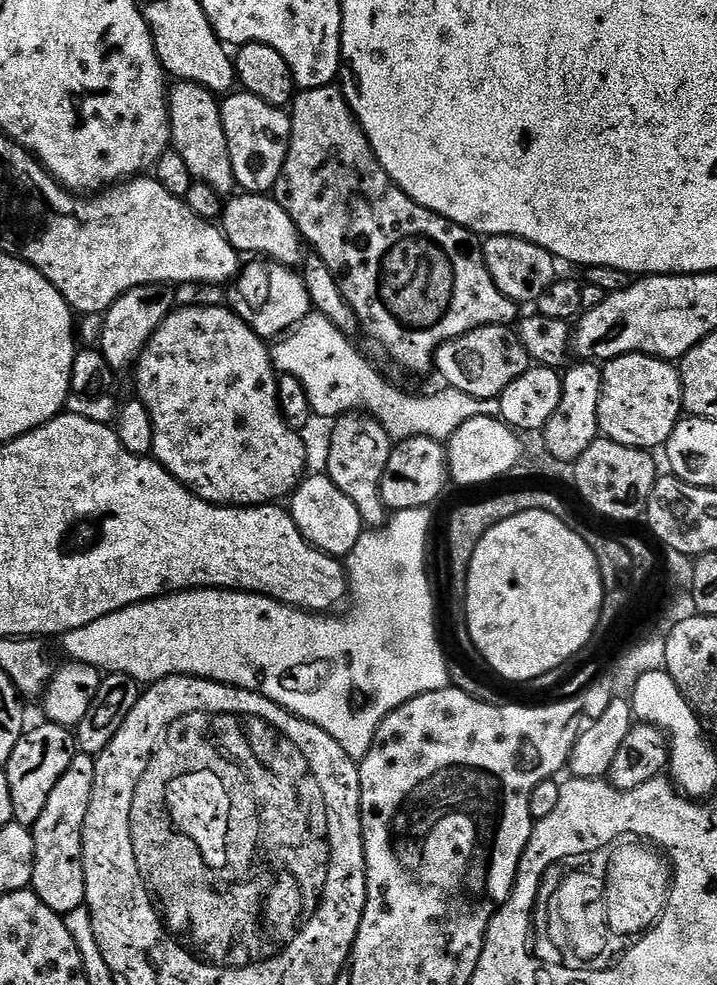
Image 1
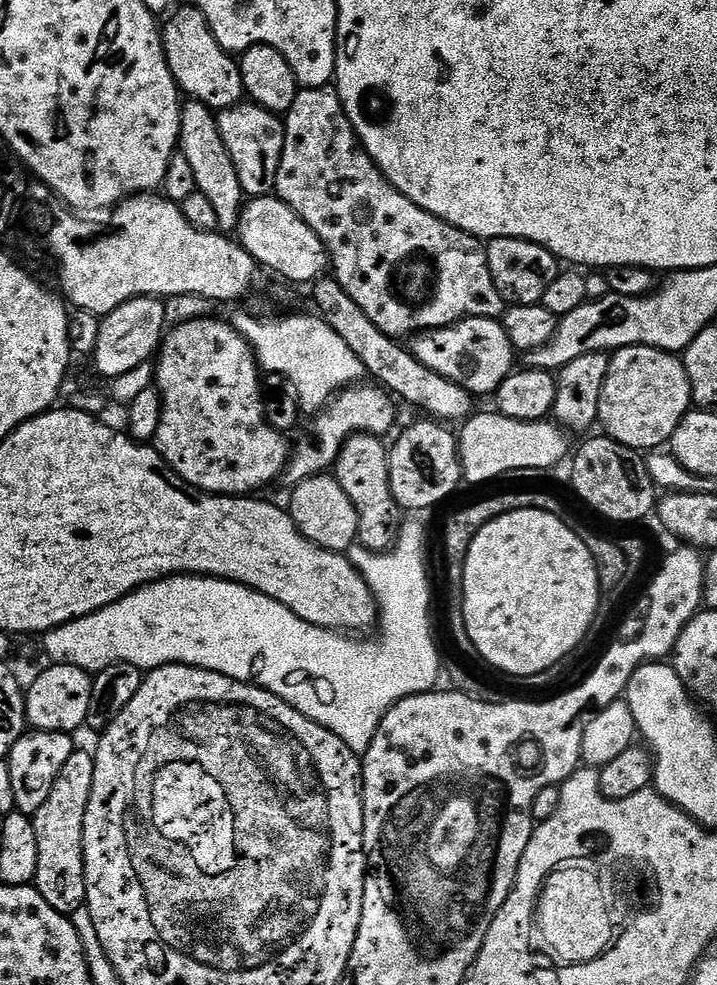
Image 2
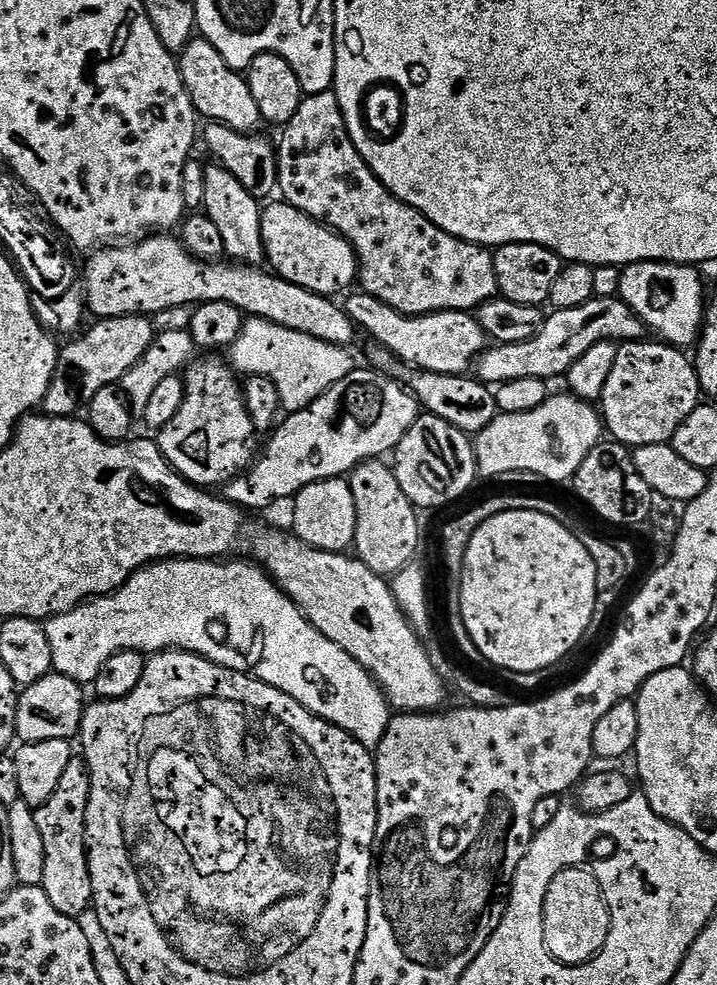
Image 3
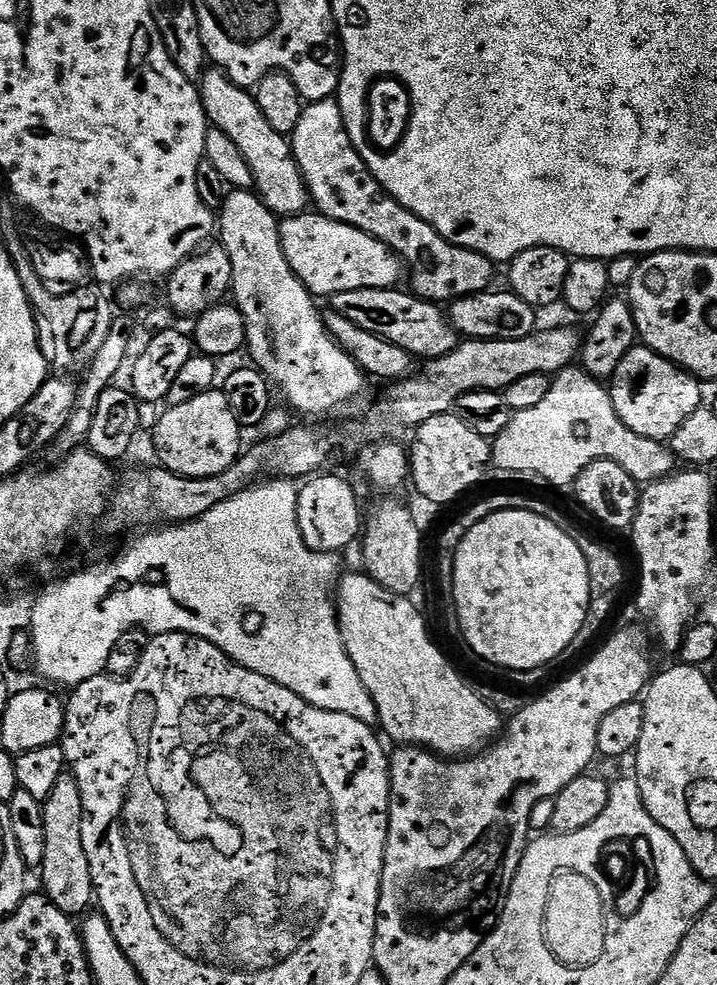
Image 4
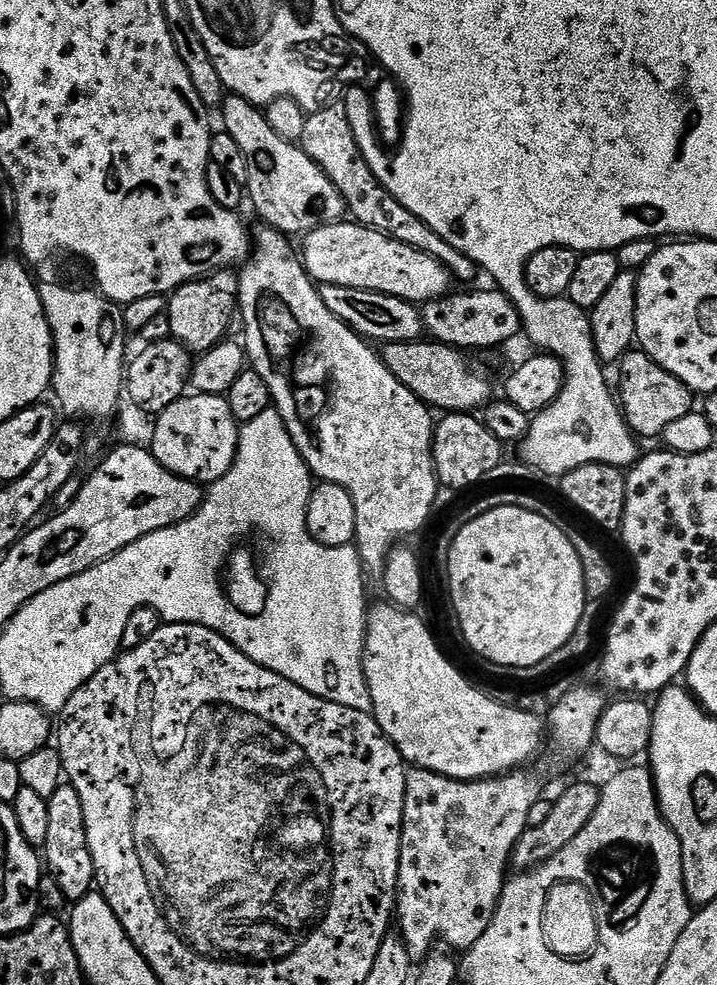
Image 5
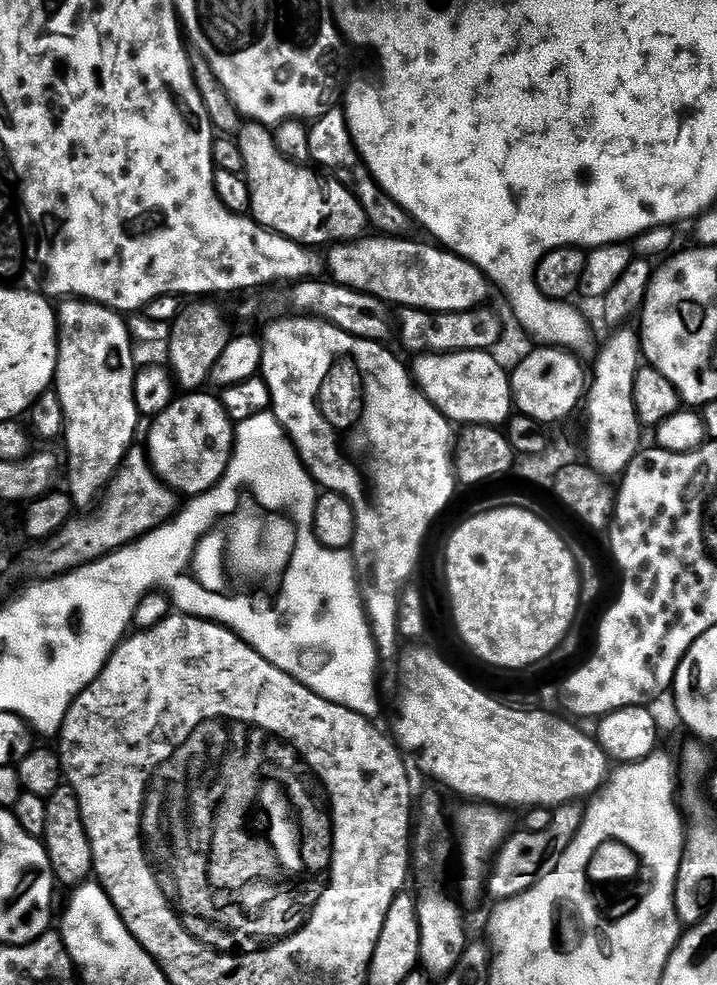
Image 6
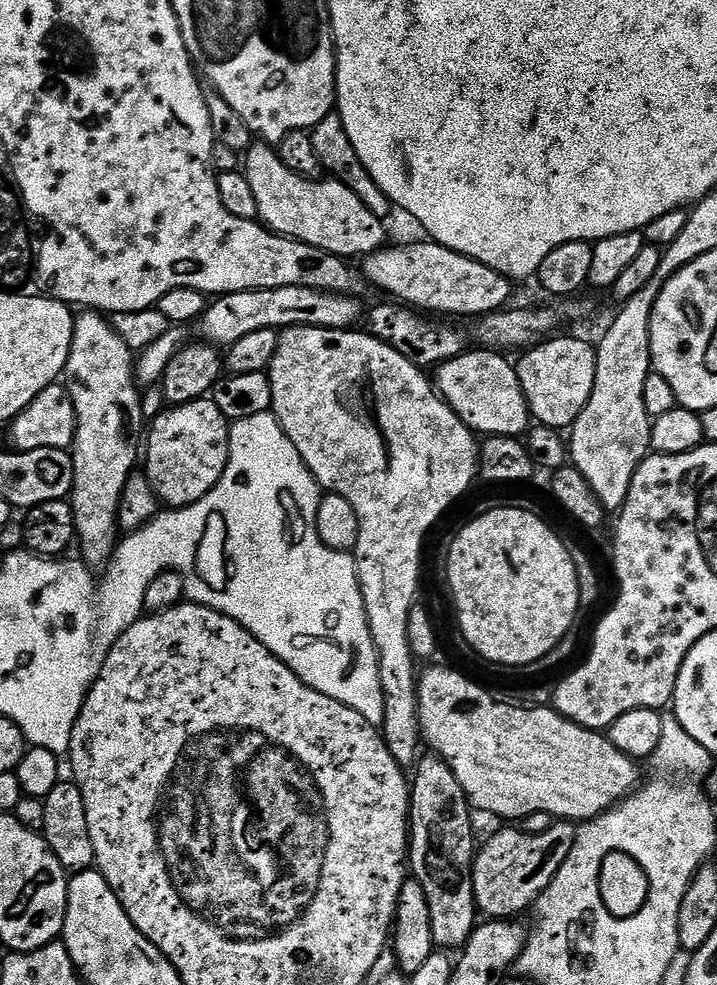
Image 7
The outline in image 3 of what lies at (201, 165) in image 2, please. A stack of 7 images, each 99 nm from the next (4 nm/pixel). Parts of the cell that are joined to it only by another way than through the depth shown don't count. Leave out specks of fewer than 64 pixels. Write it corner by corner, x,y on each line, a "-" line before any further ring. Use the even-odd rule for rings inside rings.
215,162
209,163
206,167
206,198
203,211
214,221
214,226
218,226
222,234
224,251
229,257
233,256
231,257
233,261
243,262
248,266
260,266
265,263
260,221
261,201
255,200
246,190
246,186
242,186
242,182
238,182
238,178
230,174
230,170

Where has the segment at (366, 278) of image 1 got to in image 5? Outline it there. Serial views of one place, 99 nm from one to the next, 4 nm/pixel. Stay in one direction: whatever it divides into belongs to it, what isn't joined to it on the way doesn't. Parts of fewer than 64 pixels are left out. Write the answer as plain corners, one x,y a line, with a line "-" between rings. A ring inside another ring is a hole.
333,102
311,113
306,122
306,130
302,130
302,138
298,143
304,153
323,170
326,178
330,178
330,182
340,191
347,215
355,223
373,228
374,231
386,234
406,246
417,248
419,252
430,254
439,264
444,265
459,283
460,280
464,283
461,285
471,285
468,283
478,276
475,262
466,258
466,254
454,250
434,229
426,226
422,218
406,210
406,206
399,204
382,187
354,138
354,130
350,126
350,118
343,103

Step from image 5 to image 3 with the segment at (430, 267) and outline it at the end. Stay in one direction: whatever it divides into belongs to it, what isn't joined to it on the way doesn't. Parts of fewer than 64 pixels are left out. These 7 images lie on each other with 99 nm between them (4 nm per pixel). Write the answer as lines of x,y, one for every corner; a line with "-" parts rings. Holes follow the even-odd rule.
283,202
269,203
261,211
262,242
267,263
272,263
275,275
302,286
320,296
335,297
335,292
355,285
358,280
358,261
352,244
326,224
312,220
302,210

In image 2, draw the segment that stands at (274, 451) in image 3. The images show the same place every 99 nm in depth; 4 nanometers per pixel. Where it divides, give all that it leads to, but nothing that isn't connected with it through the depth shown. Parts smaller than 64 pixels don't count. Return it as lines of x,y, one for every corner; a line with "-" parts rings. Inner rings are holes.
353,386
344,389
335,398
328,401
324,411
315,417
316,425
312,428
312,440
295,445
286,469
286,480
295,486
311,476
327,473
333,467
342,450
342,446
358,432
368,436
387,437
387,432
396,424
397,401
383,387
364,388

